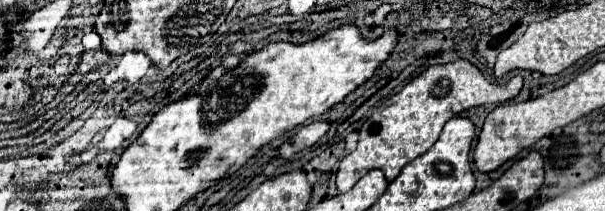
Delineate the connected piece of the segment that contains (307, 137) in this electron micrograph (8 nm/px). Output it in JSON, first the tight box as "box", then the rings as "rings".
{"box":[279,121,329,159],"rings":[[[313,121],[313,123],[305,125],[305,127],[301,127],[289,141],[285,141],[279,147],[279,155],[283,159],[289,159],[291,155],[303,151],[305,147],[315,145],[327,131],[329,131],[329,123],[325,123],[325,121]]]}

